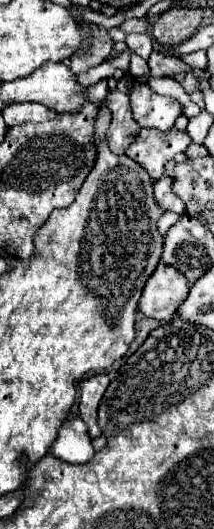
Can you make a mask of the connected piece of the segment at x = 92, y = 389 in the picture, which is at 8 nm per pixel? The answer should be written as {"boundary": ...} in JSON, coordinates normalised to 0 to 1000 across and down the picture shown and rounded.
{"boundary":[[[435,709],[416,716],[397,716],[369,732],[379,732],[379,750],[369,750],[369,784],[397,796],[397,803],[416,807],[416,822],[425,830],[463,826],[463,803],[453,803],[453,766],[491,743],[509,728],[500,709]]]}

